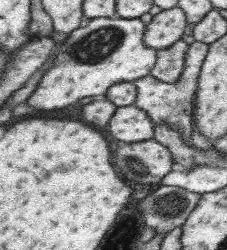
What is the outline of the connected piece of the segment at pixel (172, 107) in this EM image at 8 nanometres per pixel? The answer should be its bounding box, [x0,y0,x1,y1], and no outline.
[133,41,208,147]

